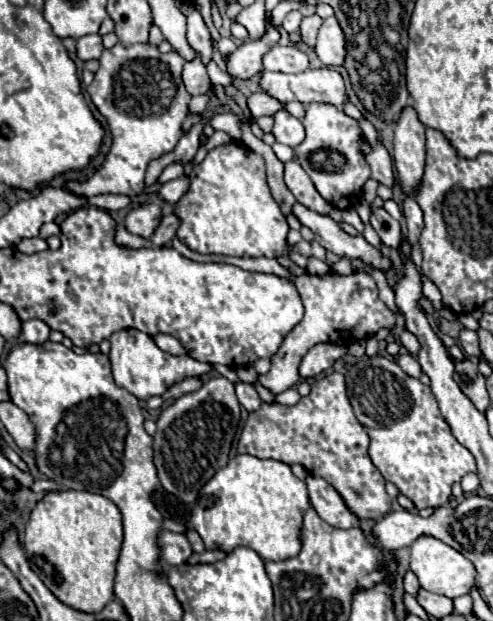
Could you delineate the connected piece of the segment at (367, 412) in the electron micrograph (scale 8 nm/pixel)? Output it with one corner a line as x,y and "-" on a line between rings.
374,356
356,362
346,372
346,388
348,398
354,408
358,422
366,428
370,436
370,458
380,474
396,484
400,494
408,496
418,510
422,508
438,508
450,500
450,488
454,482
460,482
464,474
476,472
476,460
472,458
470,450
460,446
452,432
448,430
448,422
440,418
440,408
436,406
436,398
432,398
430,386
424,386
420,380
410,378
394,360
384,356

